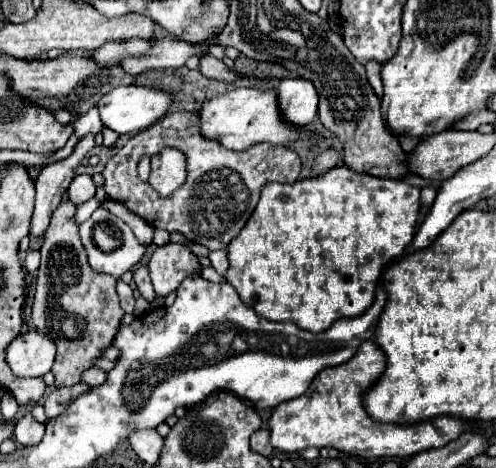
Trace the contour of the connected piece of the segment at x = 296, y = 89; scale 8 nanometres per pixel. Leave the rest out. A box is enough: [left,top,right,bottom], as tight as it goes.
[276,78,318,126]

